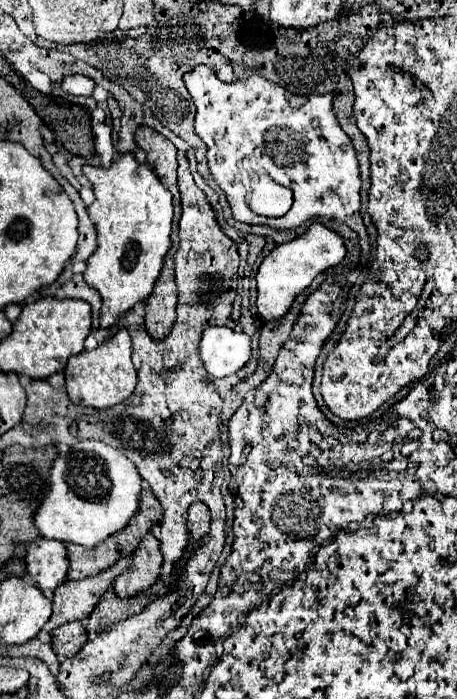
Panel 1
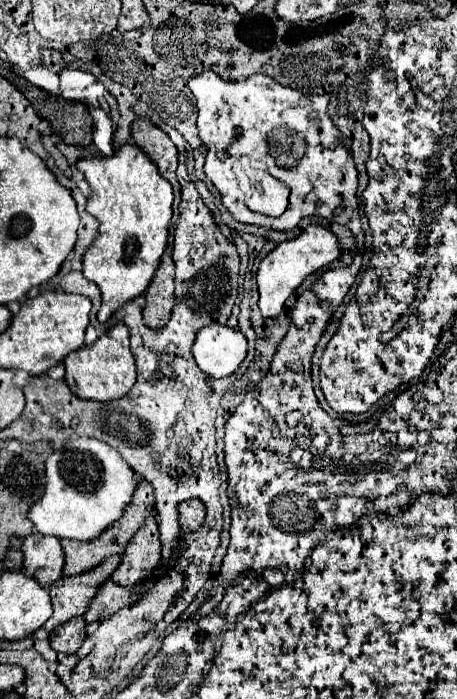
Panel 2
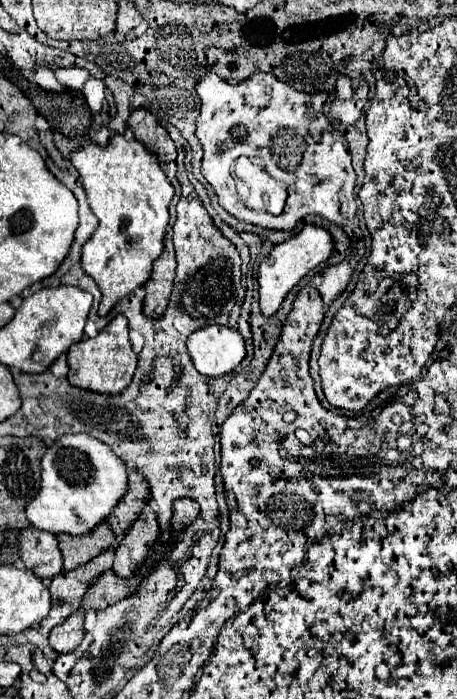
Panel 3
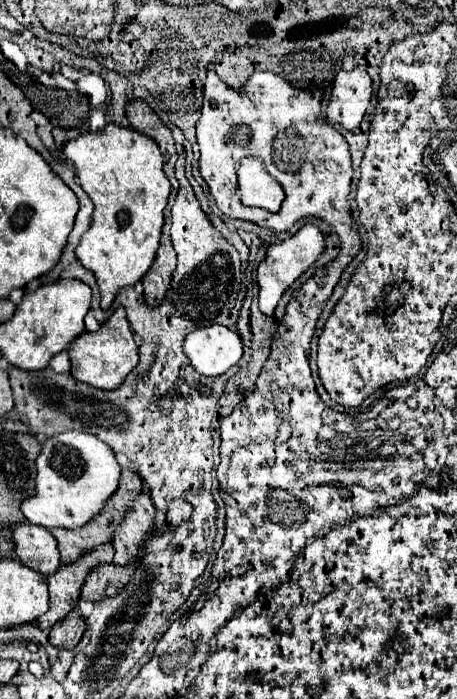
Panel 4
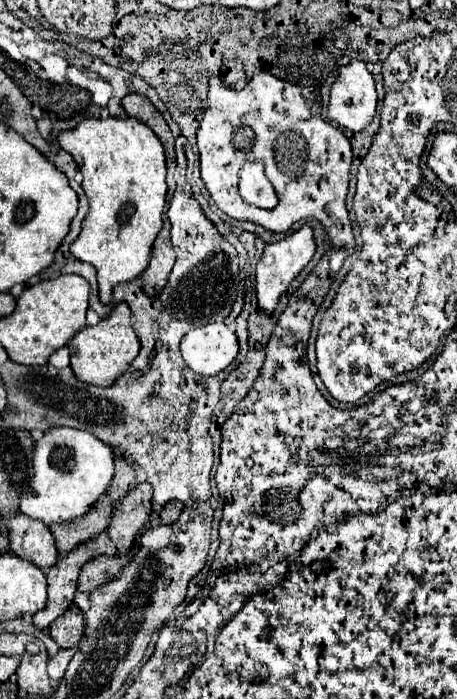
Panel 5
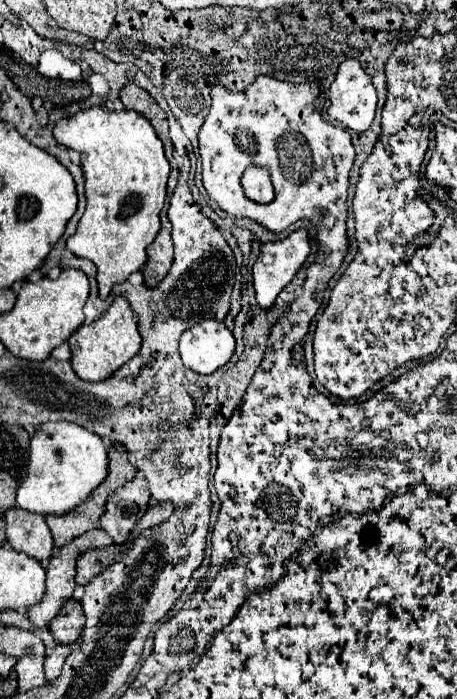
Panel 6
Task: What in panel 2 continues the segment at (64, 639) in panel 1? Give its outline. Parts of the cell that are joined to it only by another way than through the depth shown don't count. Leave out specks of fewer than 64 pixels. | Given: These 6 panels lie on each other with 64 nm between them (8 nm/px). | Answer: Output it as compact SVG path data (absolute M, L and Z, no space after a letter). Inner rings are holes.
M74 616L72 620L68 620L68 624L60 624L60 628L54 628L50 632L50 646L58 654L74 654L86 638L84 626L84 616Z

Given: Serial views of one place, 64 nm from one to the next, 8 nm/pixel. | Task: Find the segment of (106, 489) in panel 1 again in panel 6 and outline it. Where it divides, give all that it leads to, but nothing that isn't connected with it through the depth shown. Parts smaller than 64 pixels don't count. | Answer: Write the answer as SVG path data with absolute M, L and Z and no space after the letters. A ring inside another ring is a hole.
M44 422L30 438L28 474L16 492L16 504L38 514L66 514L82 504L108 474L108 444L72 422Z

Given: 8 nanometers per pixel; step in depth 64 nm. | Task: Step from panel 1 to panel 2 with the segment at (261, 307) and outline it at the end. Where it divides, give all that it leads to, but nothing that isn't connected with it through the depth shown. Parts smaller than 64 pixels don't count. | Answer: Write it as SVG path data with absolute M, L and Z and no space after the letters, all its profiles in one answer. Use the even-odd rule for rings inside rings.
M310 224L304 228L304 232L294 238L294 240L286 240L280 242L262 262L258 268L258 290L260 290L260 312L264 318L274 318L284 310L284 302L288 300L288 296L302 284L302 280L312 274L314 270L330 264L332 260L336 260L340 256L340 246L336 236L326 230L320 224Z

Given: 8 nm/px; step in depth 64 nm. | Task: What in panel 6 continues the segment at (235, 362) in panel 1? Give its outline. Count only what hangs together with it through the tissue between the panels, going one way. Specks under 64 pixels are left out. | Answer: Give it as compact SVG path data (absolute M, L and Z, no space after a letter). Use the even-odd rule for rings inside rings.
M202 320L180 336L182 362L198 374L212 374L230 360L232 352L234 336L218 320Z

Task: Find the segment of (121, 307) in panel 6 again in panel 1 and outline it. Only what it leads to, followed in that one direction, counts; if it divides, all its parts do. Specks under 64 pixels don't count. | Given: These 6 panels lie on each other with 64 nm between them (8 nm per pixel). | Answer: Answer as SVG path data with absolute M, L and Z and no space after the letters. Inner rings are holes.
M120 328L114 336L102 342L94 350L84 350L76 356L68 358L64 368L66 390L74 404L92 406L92 408L110 408L114 404L124 402L136 388L136 368L130 360L132 340L126 328Z

